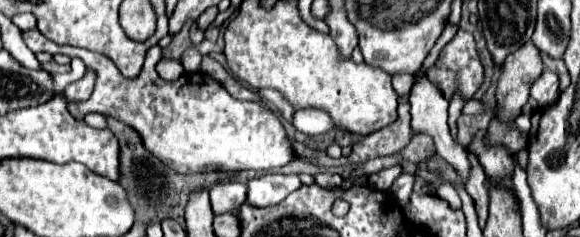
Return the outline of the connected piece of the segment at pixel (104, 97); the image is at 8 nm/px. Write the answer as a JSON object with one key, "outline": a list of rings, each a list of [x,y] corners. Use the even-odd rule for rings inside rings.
{"outline":[[[38,30],[22,32],[26,46],[32,52],[66,54],[70,58],[82,58],[88,68],[96,70],[96,88],[90,100],[67,103],[70,114],[82,120],[88,112],[108,114],[126,126],[134,128],[144,148],[166,162],[178,174],[210,174],[210,172],[238,172],[238,170],[274,170],[296,160],[292,142],[280,122],[280,118],[252,100],[236,100],[226,88],[212,76],[200,76],[196,72],[182,76],[176,82],[166,82],[158,76],[156,64],[162,58],[158,45],[148,50],[144,70],[138,78],[124,78],[114,62],[102,54],[58,46],[44,38]]]}

